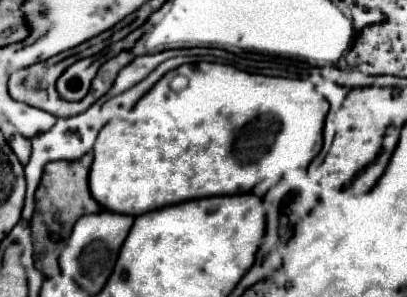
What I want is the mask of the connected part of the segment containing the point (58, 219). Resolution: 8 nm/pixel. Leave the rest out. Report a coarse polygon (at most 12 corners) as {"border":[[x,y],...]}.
{"border":[[92,153],[46,165],[30,221],[34,263],[58,269],[74,223],[102,211]]}

